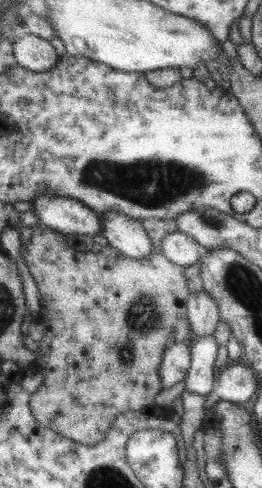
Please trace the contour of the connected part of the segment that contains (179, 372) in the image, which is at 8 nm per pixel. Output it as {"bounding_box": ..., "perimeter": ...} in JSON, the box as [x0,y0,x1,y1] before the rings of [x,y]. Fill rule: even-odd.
{"bounding_box":[159,343,191,388],"perimeter":[[[176,343],[164,353],[159,366],[159,377],[163,388],[170,388],[185,379],[191,365],[191,350],[188,344]]]}

